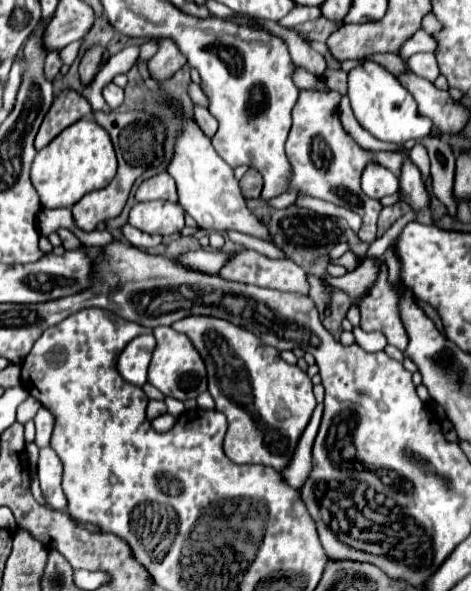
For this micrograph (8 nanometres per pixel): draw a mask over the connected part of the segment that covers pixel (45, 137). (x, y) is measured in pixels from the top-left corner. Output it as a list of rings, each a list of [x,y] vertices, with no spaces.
[[[64,89],[50,105],[50,111],[46,113],[40,131],[36,135],[36,149],[46,147],[62,129],[76,123],[78,119],[90,117],[92,107],[90,103],[74,89]]]

